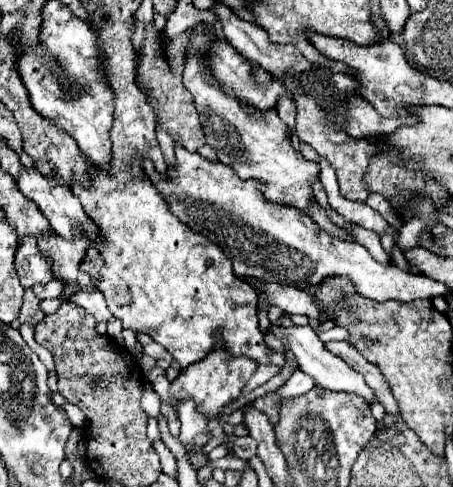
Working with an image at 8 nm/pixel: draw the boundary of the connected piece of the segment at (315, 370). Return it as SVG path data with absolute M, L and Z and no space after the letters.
M270 324L268 328L278 340L282 342L288 342L288 346L292 348L296 360L298 360L298 366L302 372L310 374L318 386L322 388L328 388L328 390L334 390L334 392L354 392L354 394L360 394L362 398L366 398L366 402L374 402L376 396L372 394L370 386L366 386L364 378L360 378L358 372L354 372L342 358L334 356L332 352L328 352L324 348L324 344L320 342L318 334L306 324L306 326L292 326L292 328L282 328L282 326L274 326Z

